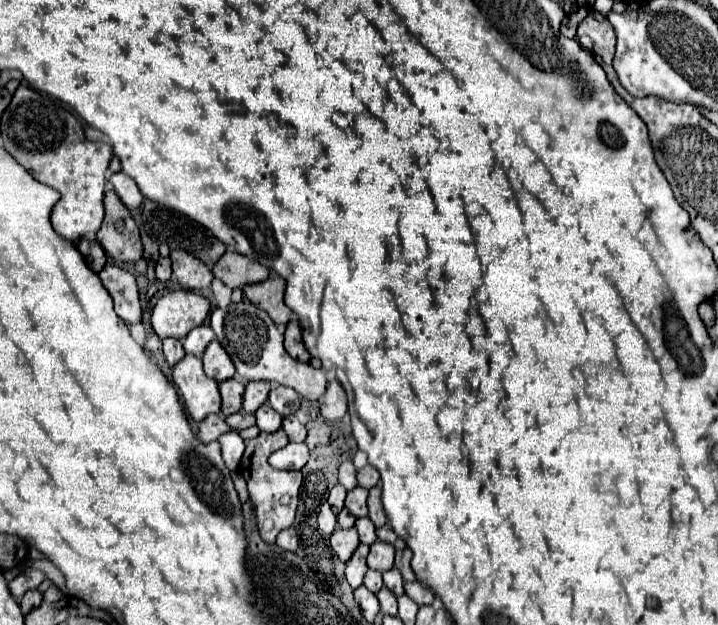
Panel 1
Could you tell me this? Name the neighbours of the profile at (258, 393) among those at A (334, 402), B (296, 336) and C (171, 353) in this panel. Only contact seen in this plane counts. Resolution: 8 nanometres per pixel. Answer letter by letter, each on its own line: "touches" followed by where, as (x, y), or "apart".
A: apart
B: apart
C: apart

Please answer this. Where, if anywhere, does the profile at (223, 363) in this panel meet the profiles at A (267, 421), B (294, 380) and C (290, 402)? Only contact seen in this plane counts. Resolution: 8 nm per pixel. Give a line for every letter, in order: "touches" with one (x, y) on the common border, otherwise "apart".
A: apart
B: touches (228, 355)
C: apart

